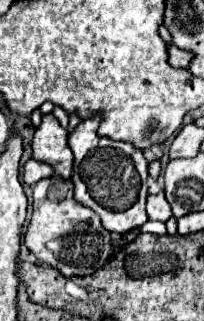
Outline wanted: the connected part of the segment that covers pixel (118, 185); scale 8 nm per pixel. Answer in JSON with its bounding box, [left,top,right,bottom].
[68,119,148,233]

